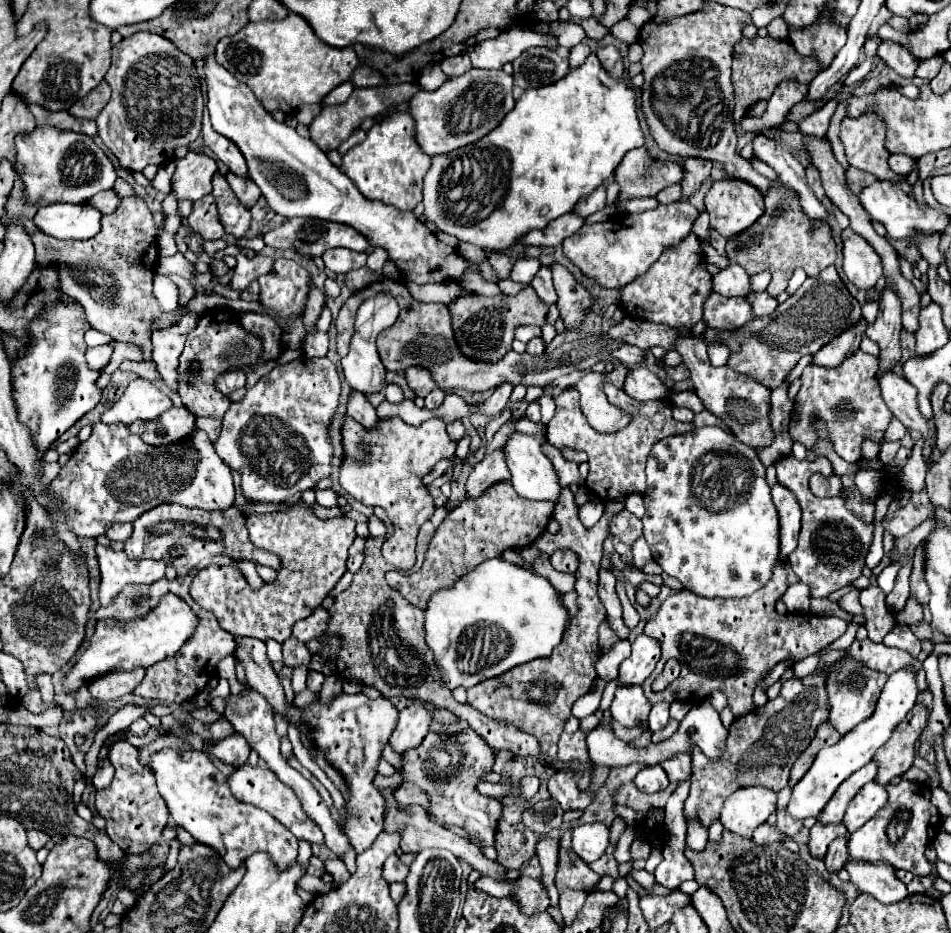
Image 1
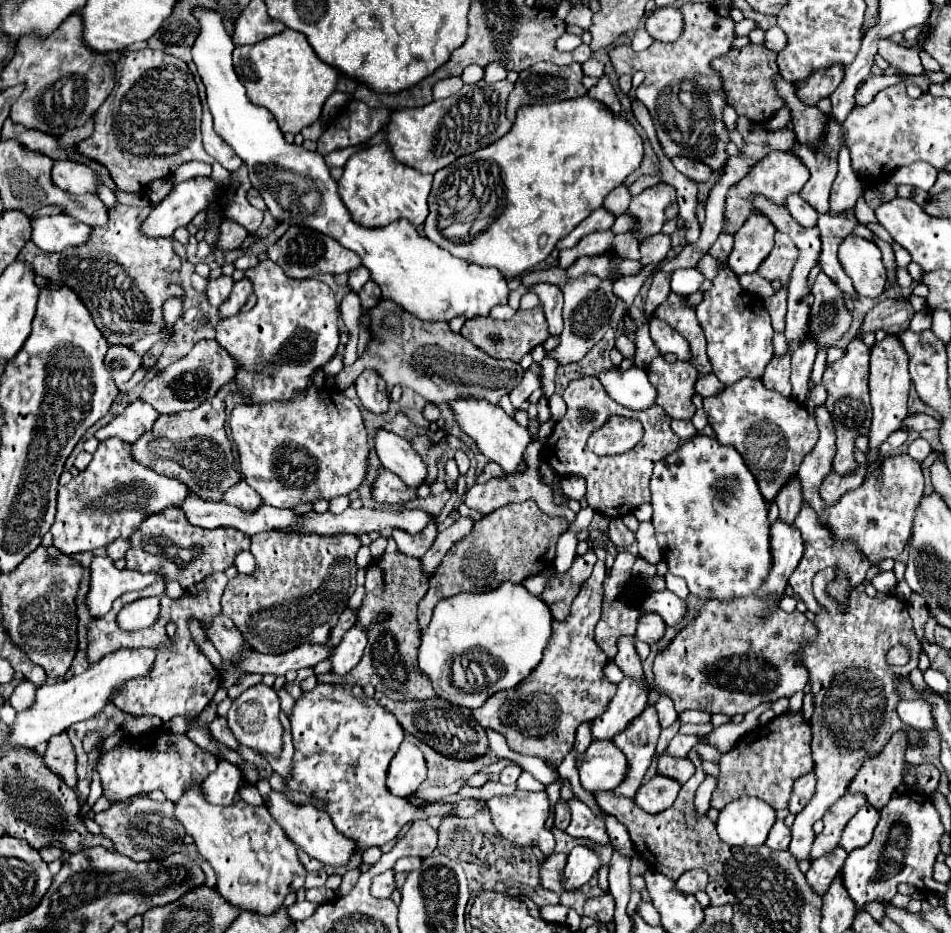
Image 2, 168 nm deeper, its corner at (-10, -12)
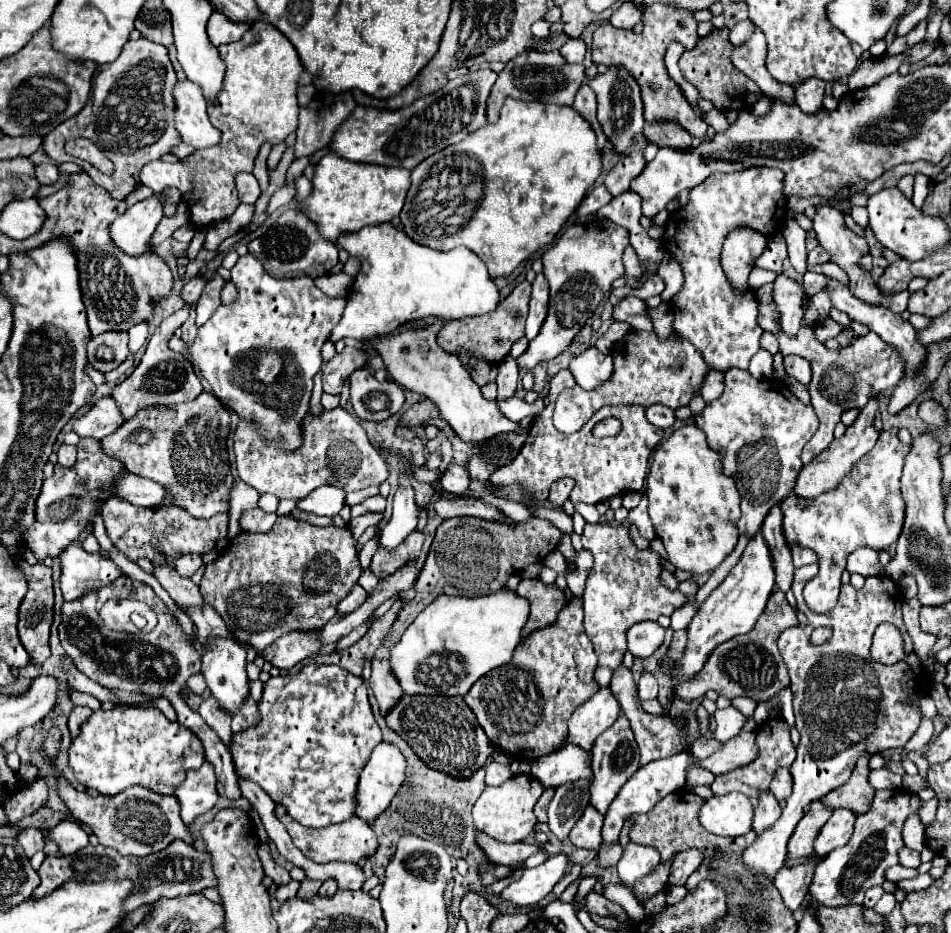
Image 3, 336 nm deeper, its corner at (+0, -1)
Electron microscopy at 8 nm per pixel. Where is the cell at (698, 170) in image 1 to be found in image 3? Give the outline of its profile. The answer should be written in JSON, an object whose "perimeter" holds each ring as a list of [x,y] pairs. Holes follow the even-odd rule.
{"perimeter":[[[644,125],[644,135],[658,147],[672,147],[680,151],[692,147],[690,133],[684,133],[680,125]]]}

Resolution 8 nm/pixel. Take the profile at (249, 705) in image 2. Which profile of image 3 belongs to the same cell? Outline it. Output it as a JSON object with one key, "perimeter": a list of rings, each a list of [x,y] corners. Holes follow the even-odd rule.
{"perimeter":[[[216,641],[216,645],[206,645],[206,655],[202,657],[202,675],[208,683],[208,689],[216,697],[220,709],[228,715],[234,715],[244,707],[250,697],[250,679],[246,673],[246,651],[240,649],[234,641]]]}

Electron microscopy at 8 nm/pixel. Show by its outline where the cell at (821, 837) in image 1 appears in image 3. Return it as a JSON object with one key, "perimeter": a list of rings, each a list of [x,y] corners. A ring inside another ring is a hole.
{"perimeter":[[[808,857],[808,861],[804,863],[798,863],[794,867],[782,867],[774,881],[776,881],[776,887],[780,889],[780,895],[784,899],[784,903],[796,911],[804,897],[808,895],[808,887],[812,883],[812,877],[814,877],[814,869],[818,865],[818,857]]]}

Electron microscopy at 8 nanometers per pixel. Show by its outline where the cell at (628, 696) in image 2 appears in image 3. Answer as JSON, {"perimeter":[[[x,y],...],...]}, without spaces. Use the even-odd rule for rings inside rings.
{"perimeter":[[[602,687],[584,705],[580,705],[568,721],[568,741],[584,749],[592,749],[596,737],[604,733],[622,713],[618,699],[610,687]]]}

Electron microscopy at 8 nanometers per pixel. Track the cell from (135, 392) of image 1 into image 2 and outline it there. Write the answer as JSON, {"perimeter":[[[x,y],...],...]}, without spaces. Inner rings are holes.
{"perimeter":[[[134,400],[132,404],[126,406],[126,410],[116,416],[112,422],[108,422],[104,428],[100,428],[94,436],[98,440],[108,440],[108,438],[120,438],[122,442],[132,444],[134,440],[138,440],[144,432],[148,432],[154,424],[154,420],[158,418],[158,412],[142,402],[142,400]]]}

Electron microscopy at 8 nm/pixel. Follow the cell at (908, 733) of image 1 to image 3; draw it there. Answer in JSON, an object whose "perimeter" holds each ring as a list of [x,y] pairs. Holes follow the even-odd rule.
{"perimeter":[[[862,755],[850,775],[850,779],[830,791],[822,801],[832,807],[832,809],[838,809],[838,807],[848,807],[856,813],[866,813],[866,809],[872,805],[872,797],[876,793],[876,789],[870,785],[868,781],[868,775],[870,775],[870,757],[872,755]]]}

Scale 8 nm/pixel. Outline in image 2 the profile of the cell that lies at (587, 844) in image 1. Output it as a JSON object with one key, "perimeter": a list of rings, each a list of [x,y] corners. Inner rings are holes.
{"perimeter":[[[576,846],[566,860],[566,868],[562,870],[562,886],[572,892],[584,886],[596,872],[600,870],[600,858],[586,846]]]}

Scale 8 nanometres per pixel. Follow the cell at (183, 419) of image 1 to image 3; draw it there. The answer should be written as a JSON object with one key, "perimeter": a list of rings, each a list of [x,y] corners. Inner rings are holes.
{"perimeter":[[[202,391],[186,403],[140,409],[116,433],[102,439],[102,449],[110,457],[124,461],[130,473],[168,485],[174,505],[188,509],[194,517],[208,519],[228,511],[228,489],[234,481],[226,451],[228,431],[228,411],[210,391]]]}

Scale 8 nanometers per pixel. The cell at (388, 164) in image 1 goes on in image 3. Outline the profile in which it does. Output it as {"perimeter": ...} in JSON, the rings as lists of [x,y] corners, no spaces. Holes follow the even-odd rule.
{"perimeter":[[[328,153],[316,163],[312,183],[314,191],[306,201],[306,215],[318,225],[326,239],[336,241],[338,233],[358,231],[366,225],[378,225],[398,217],[410,189],[410,171],[356,163],[336,153]]]}

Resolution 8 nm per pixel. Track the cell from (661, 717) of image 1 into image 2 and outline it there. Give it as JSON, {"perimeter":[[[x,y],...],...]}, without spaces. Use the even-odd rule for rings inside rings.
{"perimeter":[[[660,696],[654,702],[654,708],[658,712],[658,718],[660,718],[660,726],[662,728],[668,728],[678,718],[678,712],[674,710],[674,704],[672,704],[672,700],[668,696]]]}

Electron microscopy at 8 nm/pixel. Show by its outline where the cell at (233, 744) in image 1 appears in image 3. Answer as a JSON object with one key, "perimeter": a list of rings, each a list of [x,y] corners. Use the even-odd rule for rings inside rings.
{"perimeter":[[[206,761],[200,769],[188,771],[184,783],[174,793],[180,801],[180,816],[190,825],[198,815],[204,815],[218,801],[216,791],[216,771]]]}

